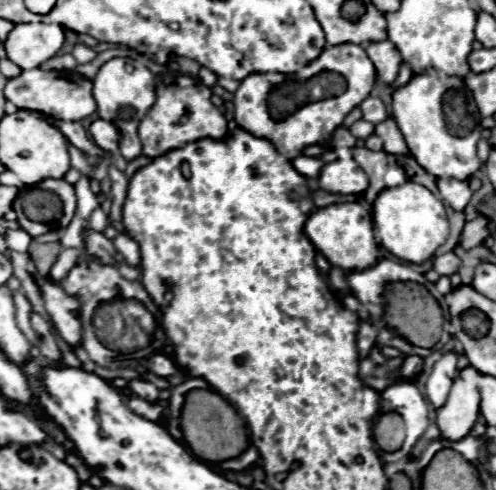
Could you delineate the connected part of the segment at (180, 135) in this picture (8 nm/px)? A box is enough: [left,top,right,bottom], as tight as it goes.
[139,74,227,159]

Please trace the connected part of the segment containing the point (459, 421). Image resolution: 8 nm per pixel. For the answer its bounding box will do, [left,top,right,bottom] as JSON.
[437,366,479,442]

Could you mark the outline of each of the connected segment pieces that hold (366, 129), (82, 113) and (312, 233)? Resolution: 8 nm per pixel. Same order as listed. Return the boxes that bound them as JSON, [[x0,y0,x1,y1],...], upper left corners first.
[[351,120,375,140],[5,68,97,122],[305,202,377,270]]

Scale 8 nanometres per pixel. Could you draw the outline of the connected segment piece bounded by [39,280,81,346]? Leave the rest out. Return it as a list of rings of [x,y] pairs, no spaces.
[[[45,280],[41,286],[41,296],[45,300],[47,312],[53,320],[57,334],[69,344],[77,346],[81,342],[81,324],[79,324],[79,300],[69,296],[53,280]]]

